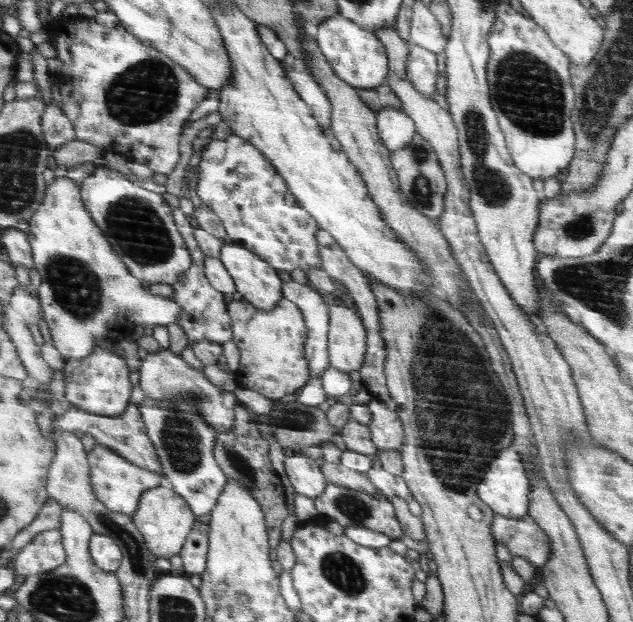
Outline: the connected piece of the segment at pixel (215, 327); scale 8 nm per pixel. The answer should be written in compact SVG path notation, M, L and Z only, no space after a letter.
M176 208L174 214L177 219L178 228L181 230L181 233L185 235L186 243L189 244L190 251L194 256L194 266L190 268L190 271L186 272L180 284L172 286L175 292L174 300L180 302L181 305L186 308L185 313L182 314L181 321L177 322L177 324L185 330L187 336L190 338L189 345L181 355L186 359L186 362L189 362L196 370L202 371L204 363L198 358L193 346L201 340L216 341L221 344L228 342L228 340L233 340L232 320L228 318L222 292L214 288L212 284L209 283L209 280L206 279L206 255L201 250L199 241L195 235L196 226L192 224L191 217L182 209Z

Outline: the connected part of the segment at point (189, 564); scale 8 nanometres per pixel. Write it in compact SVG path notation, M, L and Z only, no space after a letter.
M198 522L193 533L190 534L181 554L184 562L183 573L189 576L193 574L201 576L205 572L208 564L209 530L208 524Z

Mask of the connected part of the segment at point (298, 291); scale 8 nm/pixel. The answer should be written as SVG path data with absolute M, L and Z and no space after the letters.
M295 281L286 282L284 294L286 300L297 303L305 318L305 327L308 328L305 357L309 361L310 378L321 377L329 367L327 333L330 298L308 284Z

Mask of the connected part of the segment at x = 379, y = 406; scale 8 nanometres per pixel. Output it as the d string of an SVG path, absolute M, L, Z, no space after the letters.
M365 399L371 412L371 441L378 450L399 450L404 444L404 429L398 415L390 411L383 401Z

